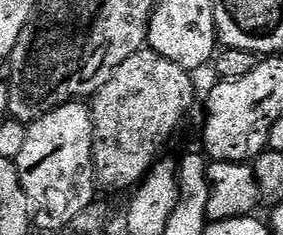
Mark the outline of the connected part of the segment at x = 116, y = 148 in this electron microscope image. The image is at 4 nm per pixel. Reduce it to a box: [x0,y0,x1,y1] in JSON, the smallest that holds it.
[90,48,195,190]

